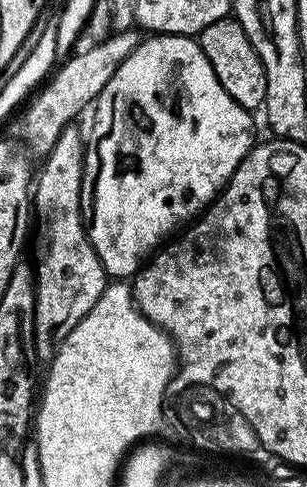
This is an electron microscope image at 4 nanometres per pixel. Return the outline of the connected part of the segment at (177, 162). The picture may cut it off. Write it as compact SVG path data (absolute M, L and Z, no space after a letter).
M153 35L142 38L134 51L115 69L111 81L107 81L107 85L97 96L96 107L97 112L93 115L93 139L91 135L91 142L85 153L85 176L81 182L81 214L85 216L85 229L89 233L95 253L99 253L99 261L103 261L106 276L132 277L146 262L145 254L148 251L156 252L180 223L188 224L194 217L200 216L217 198L237 166L243 161L245 154L254 146L254 116L238 105L229 96L227 89L223 89L223 85L219 85L219 77L215 77L215 69L211 69L211 61L207 61L200 42L187 35Z

